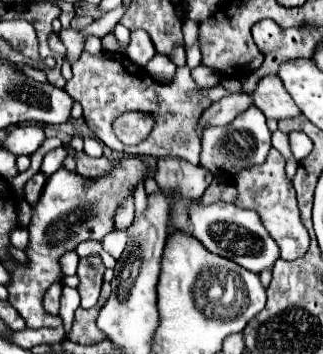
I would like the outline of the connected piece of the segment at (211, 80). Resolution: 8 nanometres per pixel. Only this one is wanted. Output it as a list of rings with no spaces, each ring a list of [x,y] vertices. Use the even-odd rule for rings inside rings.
[[[199,65],[199,67],[191,69],[191,77],[193,77],[193,81],[195,81],[199,87],[207,87],[207,89],[219,85],[219,81],[221,81],[221,75],[215,73],[215,69],[209,69],[209,67],[205,67],[205,65]]]

